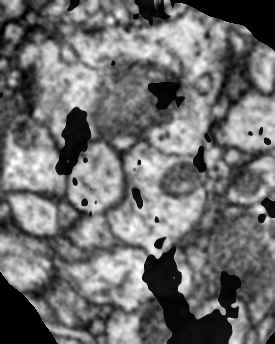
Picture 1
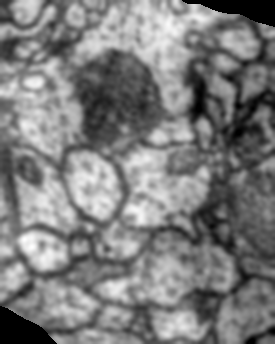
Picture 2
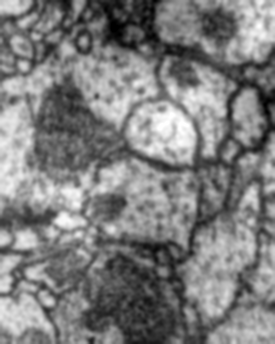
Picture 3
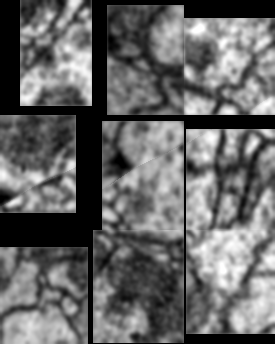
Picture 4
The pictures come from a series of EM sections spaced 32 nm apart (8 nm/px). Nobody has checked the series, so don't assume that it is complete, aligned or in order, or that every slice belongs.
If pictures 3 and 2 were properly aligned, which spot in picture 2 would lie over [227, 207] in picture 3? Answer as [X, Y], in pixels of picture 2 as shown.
[135, 262]

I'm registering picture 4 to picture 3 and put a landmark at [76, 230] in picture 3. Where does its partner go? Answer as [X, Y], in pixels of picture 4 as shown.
[107, 223]

